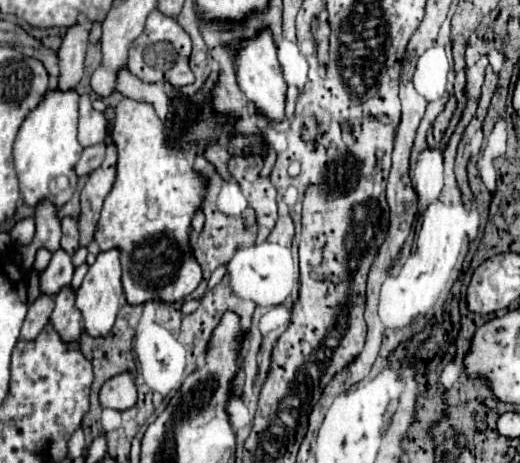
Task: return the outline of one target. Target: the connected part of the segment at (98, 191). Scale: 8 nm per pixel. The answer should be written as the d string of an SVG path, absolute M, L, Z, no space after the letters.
M108 142L106 158L104 158L102 166L90 174L86 186L82 188L82 194L80 194L82 212L80 212L78 224L80 224L80 244L82 246L88 246L92 242L104 198L112 190L114 178L116 178L116 146L112 142Z

